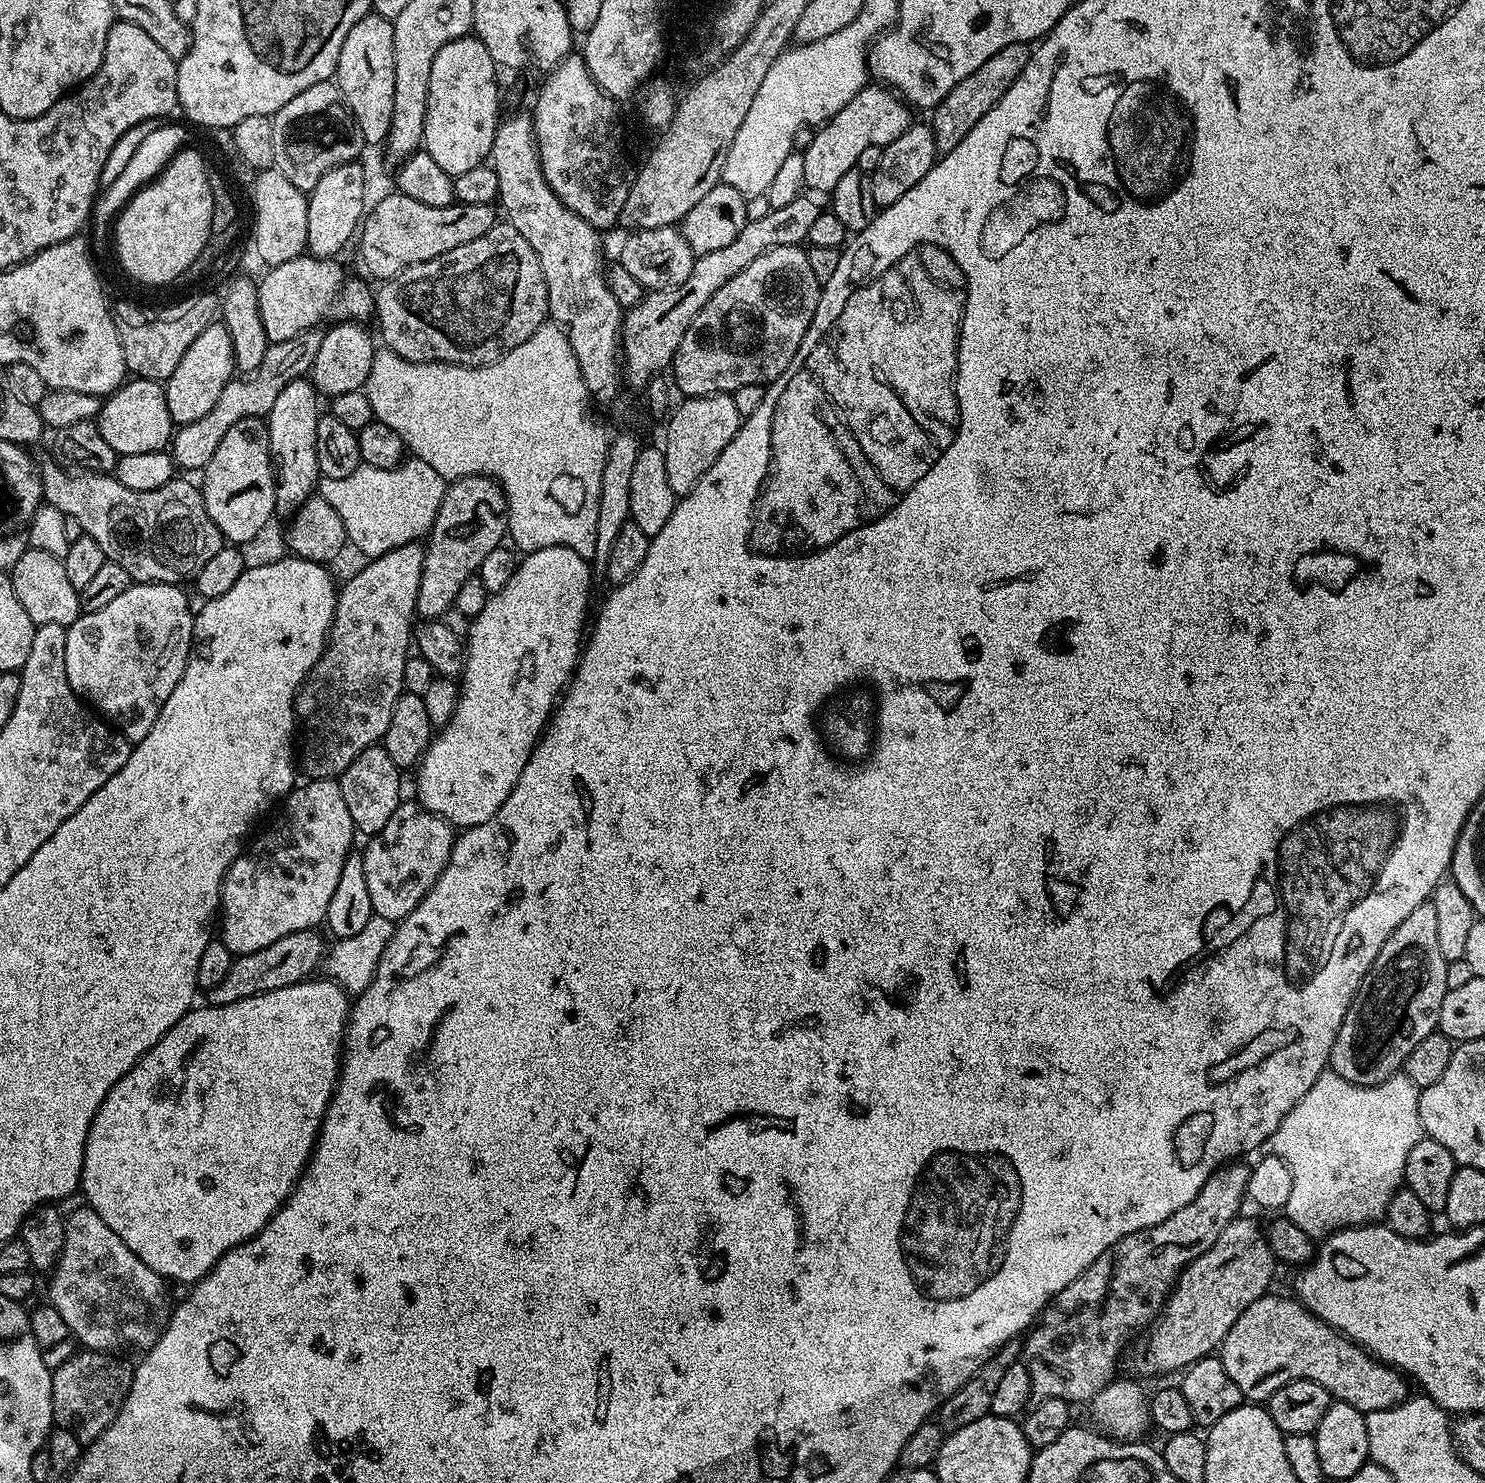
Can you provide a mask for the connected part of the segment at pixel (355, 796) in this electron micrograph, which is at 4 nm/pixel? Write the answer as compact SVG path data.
M373 746L362 750L350 766L338 777L338 783L342 790L342 799L346 807L350 809L352 825L357 833L364 838L379 837L380 831L390 822L390 814L402 803L400 796L401 769L390 762L390 754L386 754L383 746Z

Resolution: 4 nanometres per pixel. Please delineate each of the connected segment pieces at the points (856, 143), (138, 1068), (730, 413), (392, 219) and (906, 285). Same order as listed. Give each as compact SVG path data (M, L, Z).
M876 82L865 83L864 88L858 90L858 94L854 94L854 98L850 98L850 102L846 102L846 106L842 106L842 110L838 110L838 114L831 116L827 122L819 125L813 131L816 133L813 134L812 141L809 142L808 149L804 152L805 186L813 188L813 190L808 189L813 193L831 194L834 186L838 186L838 178L842 178L842 174L846 174L856 167L862 150L867 150L869 146L878 146L884 149L890 142L894 142L894 138L898 138L898 134L902 134L911 126L914 122L912 115L914 115L913 109L897 93Z
M309 978L305 980L303 984L295 984L294 986L286 986L278 990L263 992L254 998L242 998L242 1002L203 1006L204 1008L200 1008L200 1006L193 1007L192 1011L185 1014L184 1017L126 1073L126 1075L122 1078L118 1078L118 1082L114 1082L110 1094L106 1094L106 1098L102 1102L102 1106L98 1106L98 1114L94 1114L92 1125L90 1126L90 1134L86 1138L79 1191L81 1193L84 1192L85 1198L88 1199L85 1200L87 1207L93 1208L98 1214L98 1218L102 1218L102 1222L106 1222L106 1226L110 1226L110 1230L114 1230L114 1234L118 1234L118 1238L122 1238L122 1242L126 1242L126 1246L130 1246L130 1250L134 1250L134 1254L138 1258L142 1258L142 1262L146 1262L146 1266L150 1266L150 1270L154 1270L159 1276L165 1277L169 1281L181 1280L185 1286L191 1286L195 1284L196 1281L201 1280L206 1273L212 1271L213 1266L215 1266L231 1248L236 1248L240 1244L245 1244L247 1240L254 1239L254 1237L268 1225L272 1215L275 1214L276 1211L280 1209L281 1204L288 1199L288 1195L292 1192L292 1189L295 1188L296 1183L300 1180L300 1176L304 1173L305 1168L307 1168L308 1162L312 1158L312 1150L316 1147L316 1138L320 1135L320 1123L324 1120L328 1104L332 1101L332 1094L335 1092L338 1083L342 1063L342 1049L344 1046L344 1030L348 1026L348 1014L350 1011L350 997L348 993L336 985L335 980L331 978L325 978L325 980L316 979L317 978Z
M722 392L685 399L667 417L668 433L664 436L662 451L666 458L666 474L670 477L670 490L674 490L676 497L688 496L690 490L698 486L698 478L702 478L702 474L714 466L718 454L722 454L730 438L738 434L741 419L731 395Z
M398 191L391 195L382 197L373 208L371 205L358 232L360 256L369 274L377 276L380 282L397 276L418 262L438 258L438 254L446 254L446 250L454 250L454 246L466 246L466 242L482 238L486 230L498 223L497 209L490 204L470 206L453 202L450 206L439 208L414 202L414 198L406 198Z
M919 244L911 248L896 264L892 264L881 276L864 284L854 294L850 294L850 302L846 302L842 314L838 314L838 322L826 335L824 341L813 350L810 357L810 368L818 377L828 399L842 413L842 419L852 432L852 437L862 446L866 458L874 466L874 470L883 478L885 484L893 490L907 490L938 462L938 458L949 448L956 437L956 428L960 424L960 407L956 401L956 346L960 342L960 319L964 316L964 303L968 297L968 284L964 280L962 270L954 258L946 250L933 244Z

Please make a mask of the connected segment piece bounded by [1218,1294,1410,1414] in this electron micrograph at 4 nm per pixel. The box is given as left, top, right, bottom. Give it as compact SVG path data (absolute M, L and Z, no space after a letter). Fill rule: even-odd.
M1265 1294L1258 1298L1258 1302L1250 1302L1250 1306L1246 1306L1246 1310L1238 1314L1238 1322L1230 1326L1218 1349L1226 1374L1230 1374L1230 1379L1237 1384L1238 1390L1242 1390L1245 1401L1266 1402L1272 1397L1274 1390L1286 1386L1286 1382L1291 1380L1318 1382L1318 1386L1325 1388L1333 1401L1346 1402L1365 1414L1393 1408L1408 1399L1410 1384L1403 1372L1383 1364L1381 1360L1364 1351L1359 1344L1322 1322L1310 1309L1304 1307L1299 1299L1287 1300L1284 1296L1272 1295Z

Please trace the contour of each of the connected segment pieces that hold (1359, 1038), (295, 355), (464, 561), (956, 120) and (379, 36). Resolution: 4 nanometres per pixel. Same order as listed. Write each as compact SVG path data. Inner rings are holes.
M1426 902L1418 906L1418 910L1410 913L1410 918L1402 922L1386 938L1386 946L1378 950L1378 958L1370 966L1363 982L1358 986L1352 1005L1346 1010L1346 1018L1338 1030L1338 1038L1334 1038L1332 1047L1331 1071L1336 1072L1346 1082L1374 1086L1397 1075L1403 1069L1406 1058L1410 1058L1410 1050L1426 1038L1426 1034L1437 1031L1438 1010L1442 1010L1442 998L1448 993L1446 986L1446 970L1448 961L1442 958L1442 950L1438 950L1438 926L1434 922L1434 906Z
M307 328L294 338L286 338L286 342L269 344L266 358L258 365L258 370L241 375L228 381L227 386L218 397L218 402L210 414L198 418L198 422L181 424L175 429L170 441L170 455L177 469L199 473L210 462L214 450L218 450L218 442L222 442L226 430L234 426L244 416L267 417L282 389L290 386L290 382L307 377L314 366L314 358L318 358L318 346L322 346L324 332L320 328Z
M464 476L451 481L426 536L416 616L424 616L425 621L443 617L455 605L458 590L479 573L486 554L505 543L507 530L508 499L497 480L491 476Z
M1026 44L998 50L998 54L986 58L986 62L982 62L974 74L966 74L966 78L962 78L962 82L958 82L958 86L954 86L954 90L950 90L950 94L946 94L946 98L942 98L942 102L931 109L930 123L937 153L954 150L954 146L958 146L958 142L962 142L962 138L974 130L976 123L996 105L998 98L1002 98L1002 94L1006 94L1006 90L1018 82L1018 74L1026 70L1026 62L1030 62L1032 53L1033 49Z
M369 14L350 26L350 34L346 34L346 42L342 42L342 54L338 54L334 83L339 86L344 103L352 111L358 130L362 130L365 145L383 145L388 138L390 118L394 118L394 30L391 20Z

